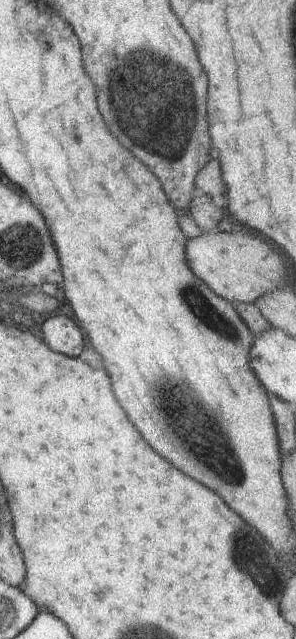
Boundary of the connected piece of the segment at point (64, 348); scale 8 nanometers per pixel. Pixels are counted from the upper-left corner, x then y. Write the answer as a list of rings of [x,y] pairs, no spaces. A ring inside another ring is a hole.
[[[66,315],[52,316],[42,324],[43,341],[56,353],[78,358],[84,349],[84,338],[78,327]]]

